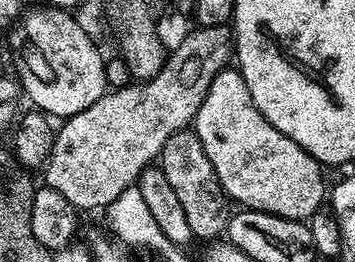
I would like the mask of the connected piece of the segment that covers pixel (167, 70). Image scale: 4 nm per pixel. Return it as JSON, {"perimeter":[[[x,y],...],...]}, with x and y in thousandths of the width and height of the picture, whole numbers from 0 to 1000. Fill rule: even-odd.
{"perimeter":[[[642,99],[552,103],[538,115],[510,176],[476,198],[459,263],[431,298],[400,317],[369,317],[361,336],[327,336],[293,351],[262,405],[186,447],[163,477],[144,595],[127,630],[130,714],[161,725],[217,802],[234,794],[301,798],[352,721],[389,691],[403,645],[417,637],[456,580],[465,542],[493,504],[513,504],[546,462],[566,389],[577,389],[600,298],[623,282],[656,229],[656,122]]]}

